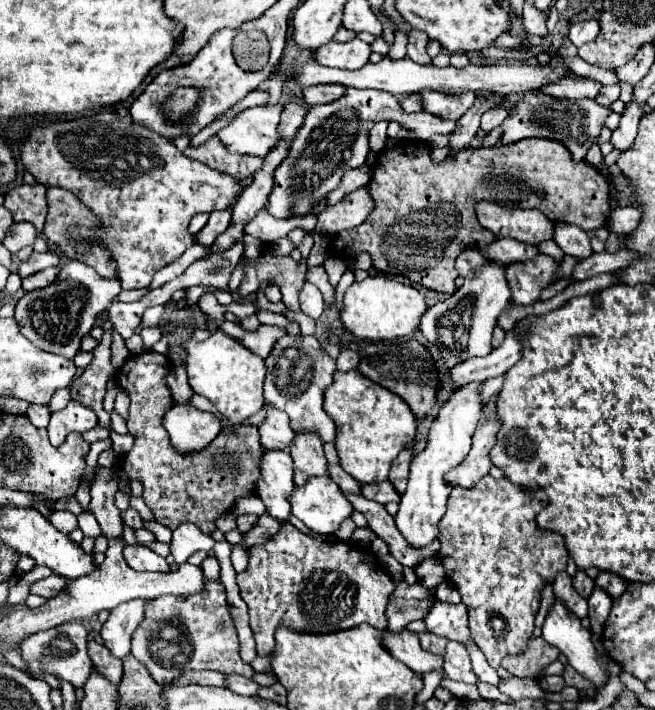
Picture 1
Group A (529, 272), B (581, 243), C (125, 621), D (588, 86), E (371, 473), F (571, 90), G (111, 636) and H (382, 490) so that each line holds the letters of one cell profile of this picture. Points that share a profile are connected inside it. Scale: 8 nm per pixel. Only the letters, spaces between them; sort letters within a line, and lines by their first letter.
A
B
C G
D F
E
H

